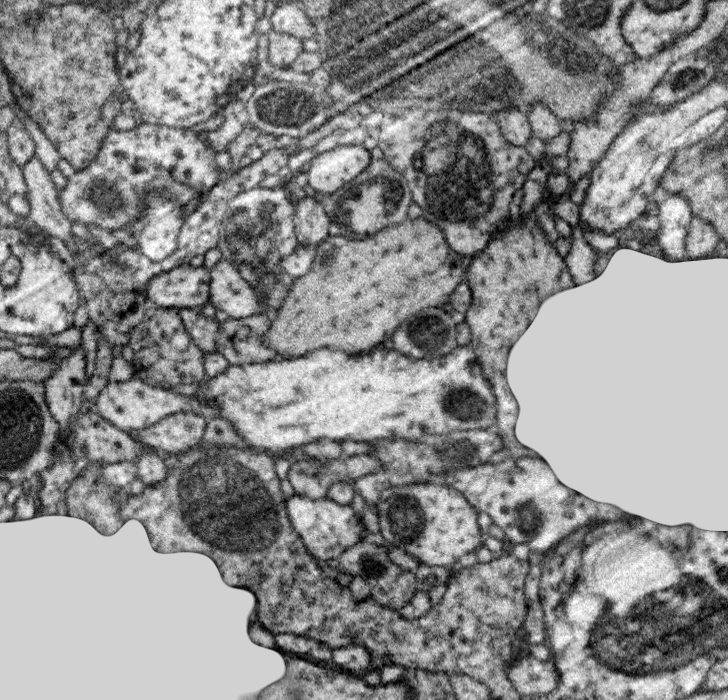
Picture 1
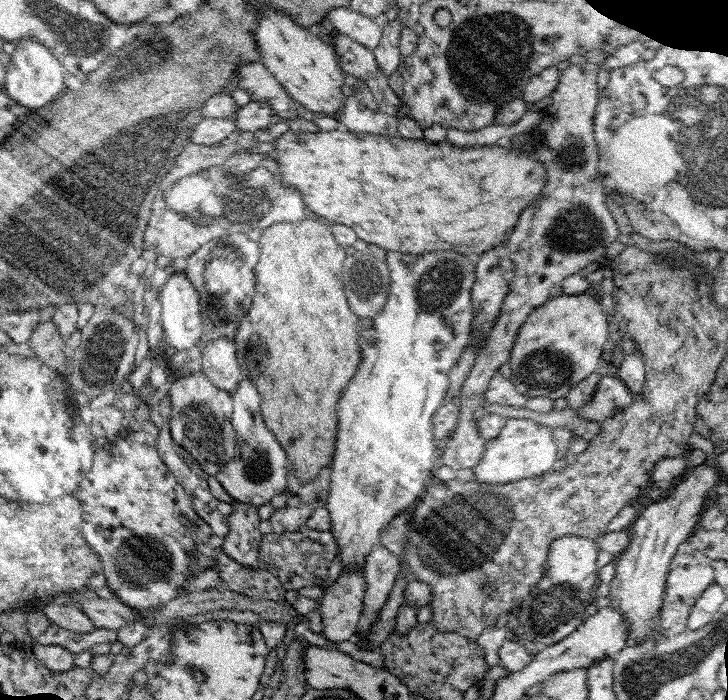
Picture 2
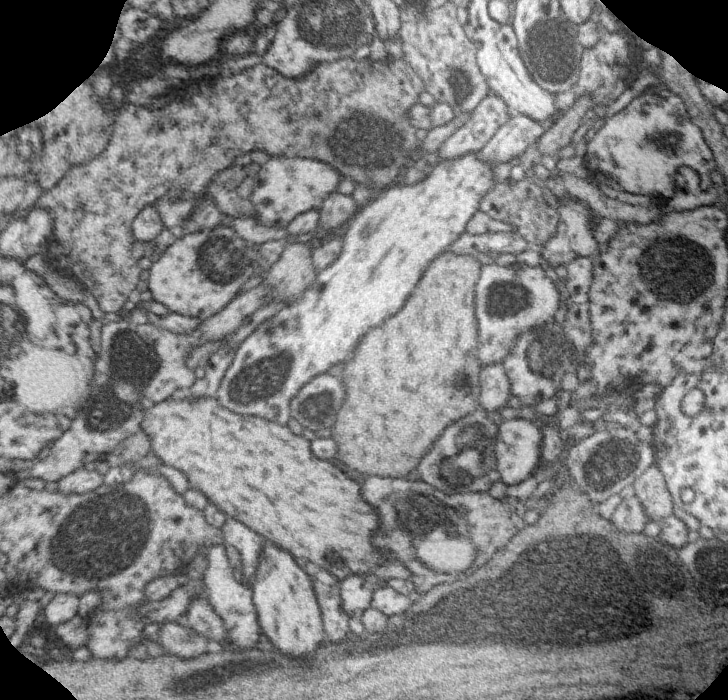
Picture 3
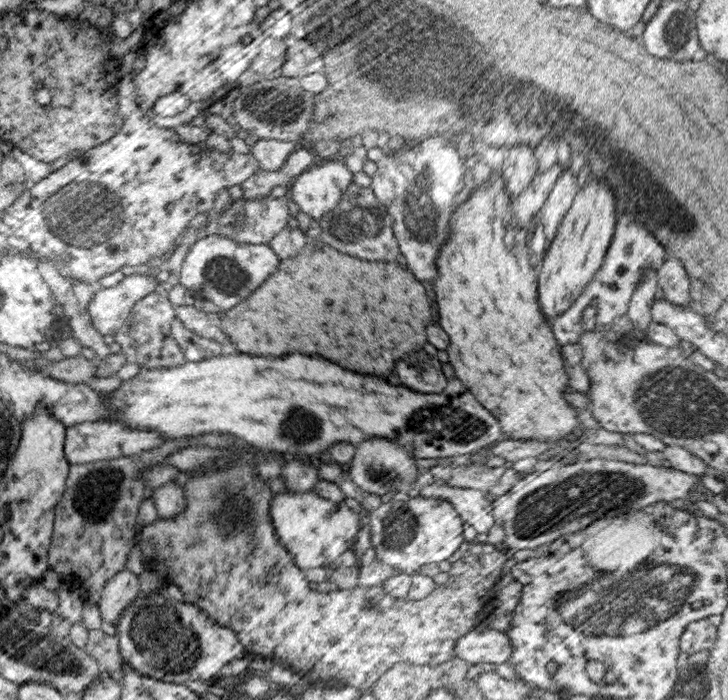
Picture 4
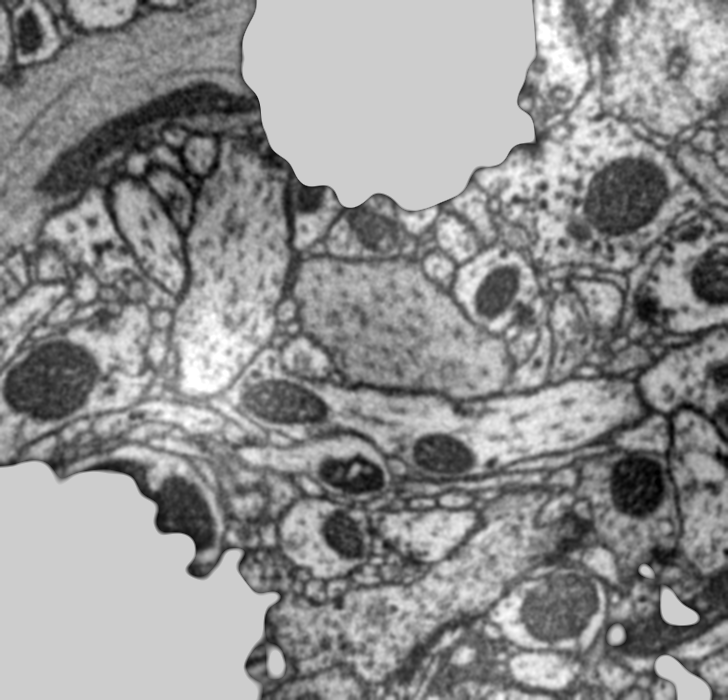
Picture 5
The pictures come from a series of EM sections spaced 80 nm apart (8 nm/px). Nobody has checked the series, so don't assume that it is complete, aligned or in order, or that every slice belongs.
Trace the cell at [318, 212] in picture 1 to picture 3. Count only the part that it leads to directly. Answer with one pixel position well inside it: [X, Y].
[496, 393]

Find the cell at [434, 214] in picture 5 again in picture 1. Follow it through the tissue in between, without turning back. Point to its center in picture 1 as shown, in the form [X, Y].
[328, 172]

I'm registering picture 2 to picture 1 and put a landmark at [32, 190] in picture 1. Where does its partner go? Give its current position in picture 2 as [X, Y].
[120, 620]

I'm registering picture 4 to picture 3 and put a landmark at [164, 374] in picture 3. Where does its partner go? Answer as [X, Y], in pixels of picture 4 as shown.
[526, 484]

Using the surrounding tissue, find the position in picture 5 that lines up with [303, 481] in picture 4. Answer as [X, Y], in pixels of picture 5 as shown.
[439, 498]

